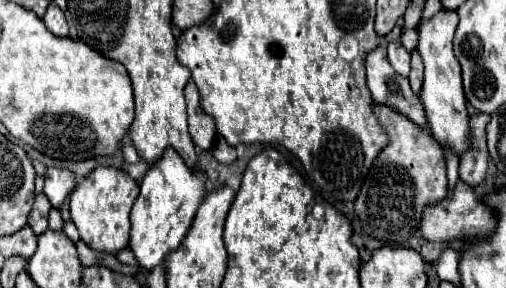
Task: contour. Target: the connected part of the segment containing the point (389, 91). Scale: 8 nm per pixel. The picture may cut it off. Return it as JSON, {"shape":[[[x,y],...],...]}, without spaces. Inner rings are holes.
{"shape":[[[377,46],[367,54],[367,86],[377,104],[387,104],[407,118],[411,118],[421,128],[427,128],[425,110],[421,100],[413,94],[409,80],[395,74],[387,60],[387,48]]]}

